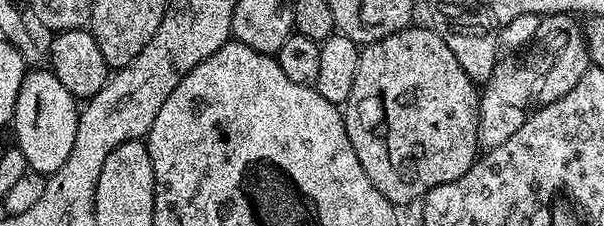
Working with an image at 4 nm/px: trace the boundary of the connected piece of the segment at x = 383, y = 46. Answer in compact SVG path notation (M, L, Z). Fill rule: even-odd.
M411 24L398 34L367 42L359 49L356 80L352 80L352 92L344 103L348 140L356 148L360 168L368 172L368 180L398 208L409 202L417 203L432 188L464 176L480 154L479 87L460 68L452 48L444 44L442 37L433 28L425 30L418 25Z

